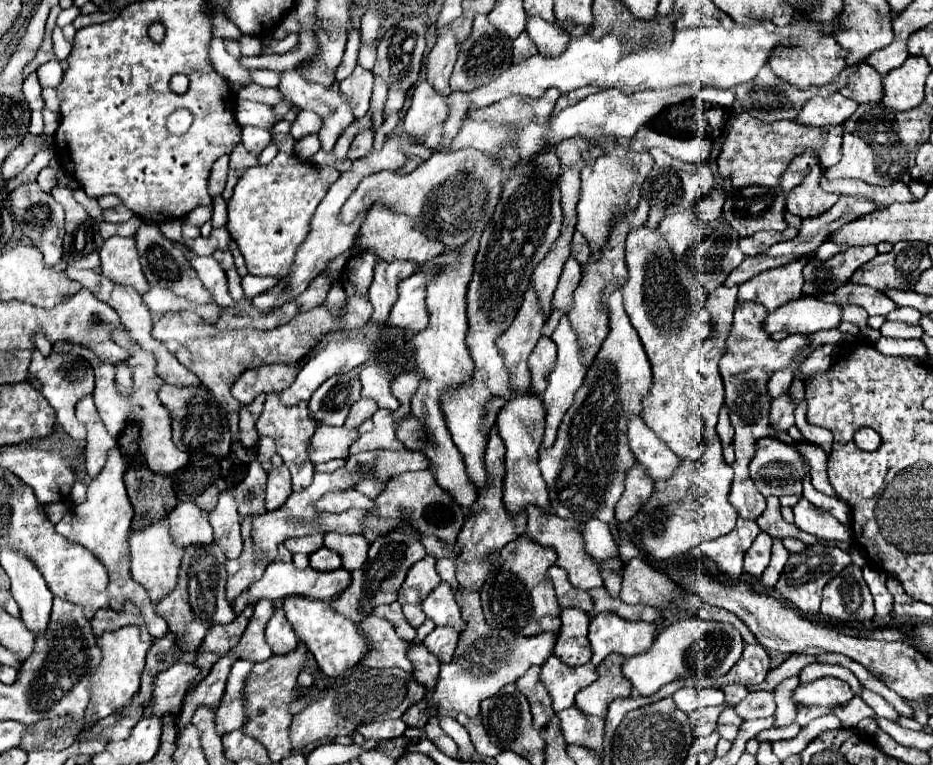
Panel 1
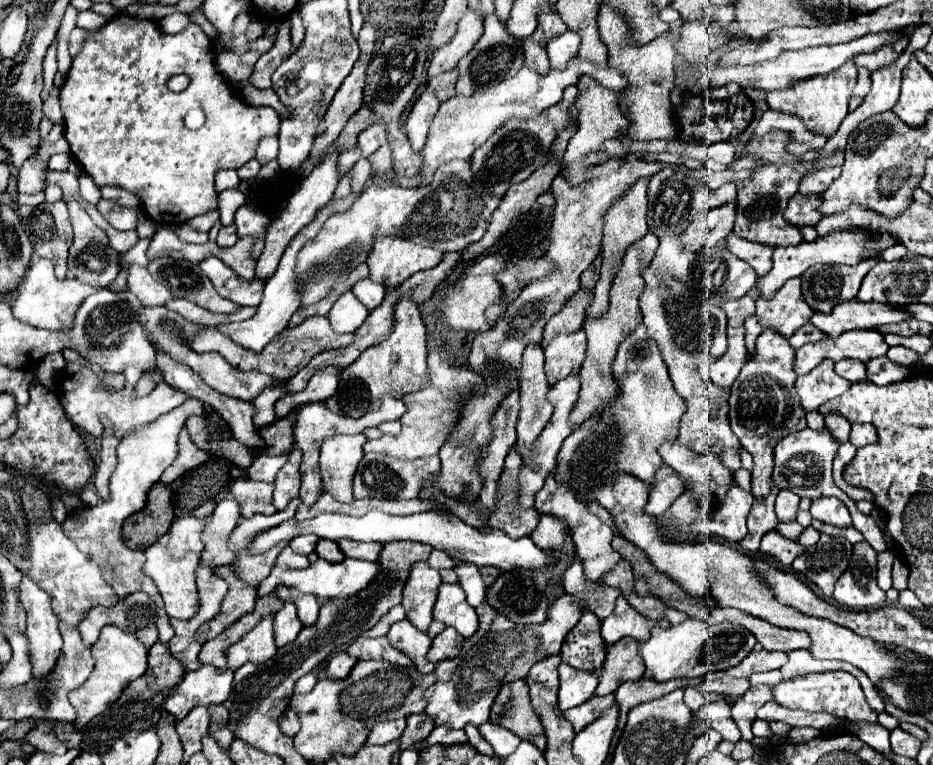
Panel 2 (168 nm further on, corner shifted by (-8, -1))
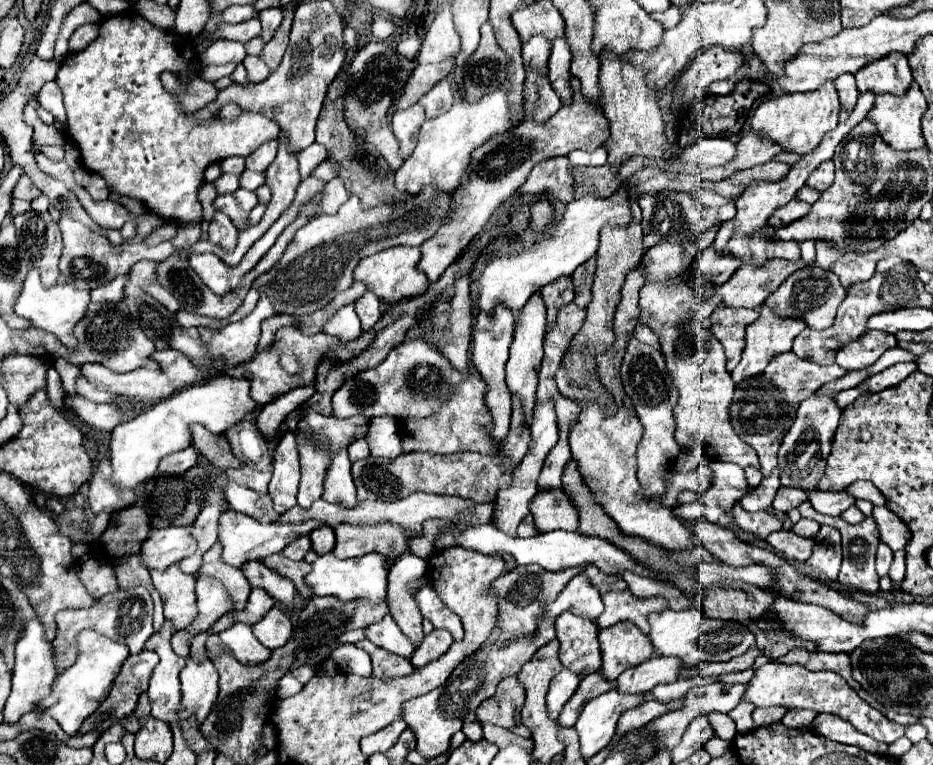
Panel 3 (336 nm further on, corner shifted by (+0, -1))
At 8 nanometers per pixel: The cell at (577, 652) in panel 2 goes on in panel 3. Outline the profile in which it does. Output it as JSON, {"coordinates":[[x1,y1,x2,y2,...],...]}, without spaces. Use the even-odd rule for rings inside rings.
{"coordinates":[[565,612,555,622,559,648,559,660,565,668,579,676,593,674,601,668,601,650,597,644,599,628,593,620]]}

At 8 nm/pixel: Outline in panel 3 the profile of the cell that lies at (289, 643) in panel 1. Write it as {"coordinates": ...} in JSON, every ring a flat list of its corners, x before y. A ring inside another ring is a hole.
{"coordinates":[[273,606,269,614,253,626,253,634,257,636,257,640,271,650,281,648,291,638,291,632,293,628,289,616,277,606]]}

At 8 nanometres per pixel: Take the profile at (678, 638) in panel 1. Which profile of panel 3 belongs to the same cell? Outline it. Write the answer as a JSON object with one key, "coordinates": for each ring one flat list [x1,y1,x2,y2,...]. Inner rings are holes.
{"coordinates":[[689,608,681,612,665,610,661,614,649,616,651,632,649,640,655,648,657,656,675,656,681,660,683,668,695,668,701,660,707,662,729,662,735,656,741,656,755,644,755,634,737,622,725,620,709,620,703,616,699,608]]}

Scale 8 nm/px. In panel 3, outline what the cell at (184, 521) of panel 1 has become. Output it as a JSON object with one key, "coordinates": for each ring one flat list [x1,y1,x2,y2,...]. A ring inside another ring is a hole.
{"coordinates":[[191,526,153,528,143,542,141,558,147,568,165,570,171,564,181,562,185,556,191,556,195,548,197,542,191,536]]}

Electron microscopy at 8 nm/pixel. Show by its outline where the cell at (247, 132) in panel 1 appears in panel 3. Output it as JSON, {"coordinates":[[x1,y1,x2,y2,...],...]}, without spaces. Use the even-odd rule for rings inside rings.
{"coordinates":[[269,140,269,142,261,144,253,154,247,156,247,168,255,170,255,172,265,172,269,168,269,164,275,160,277,150,279,150,277,140]]}

